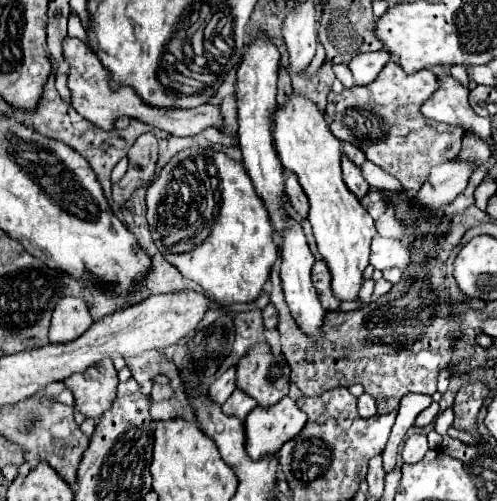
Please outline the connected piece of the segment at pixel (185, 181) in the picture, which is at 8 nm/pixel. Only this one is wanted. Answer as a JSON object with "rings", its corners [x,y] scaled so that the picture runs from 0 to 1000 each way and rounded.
{"rings":[[[374,295],[358,303],[302,367],[294,383],[298,447],[306,479],[326,511],[354,531],[370,555],[398,563],[410,583],[443,611],[511,603],[543,555],[543,539],[559,515],[551,455],[531,399],[515,387],[503,351],[487,327],[431,295]]]}

